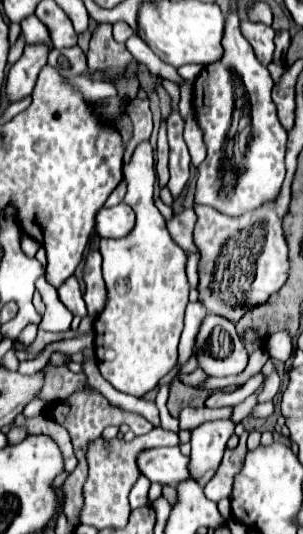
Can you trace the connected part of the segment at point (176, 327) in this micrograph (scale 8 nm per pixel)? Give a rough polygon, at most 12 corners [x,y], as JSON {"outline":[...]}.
{"outline":[[155,156],[123,166],[137,214],[101,238],[95,356],[143,396],[179,362],[187,254],[155,206]]}

